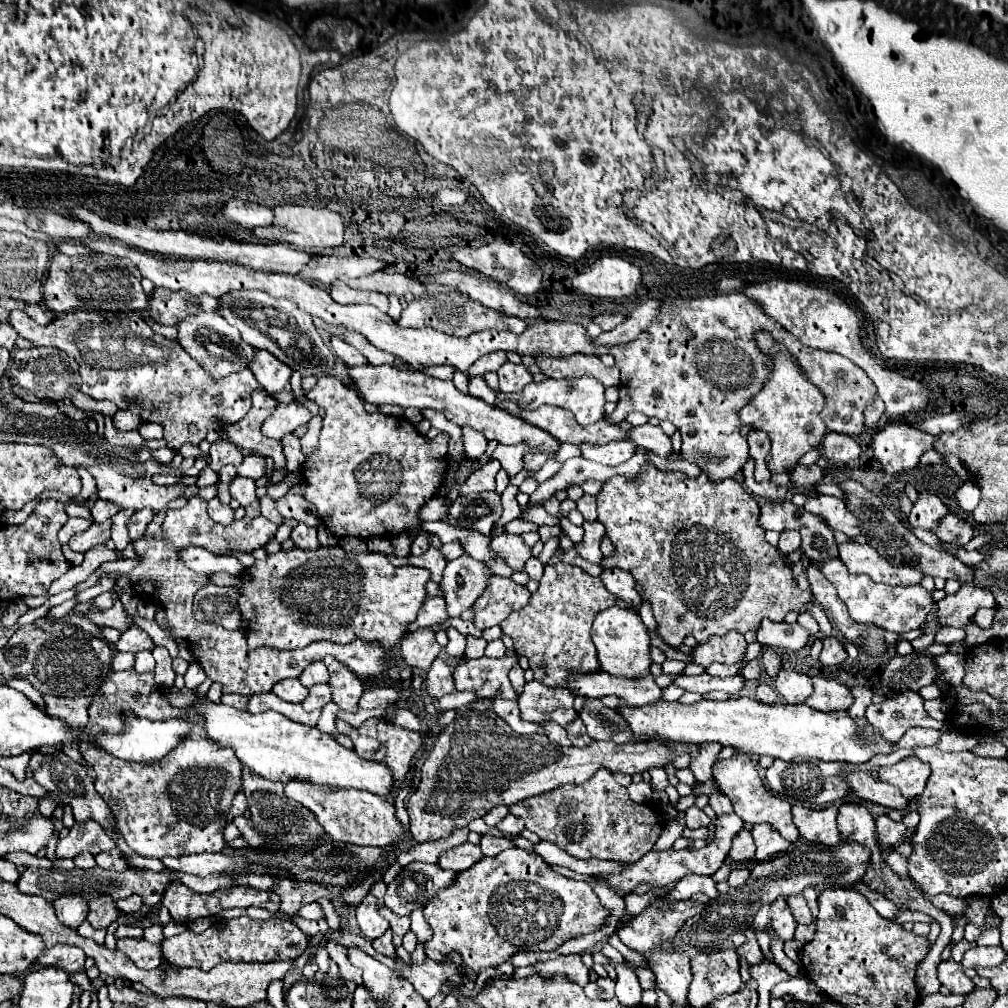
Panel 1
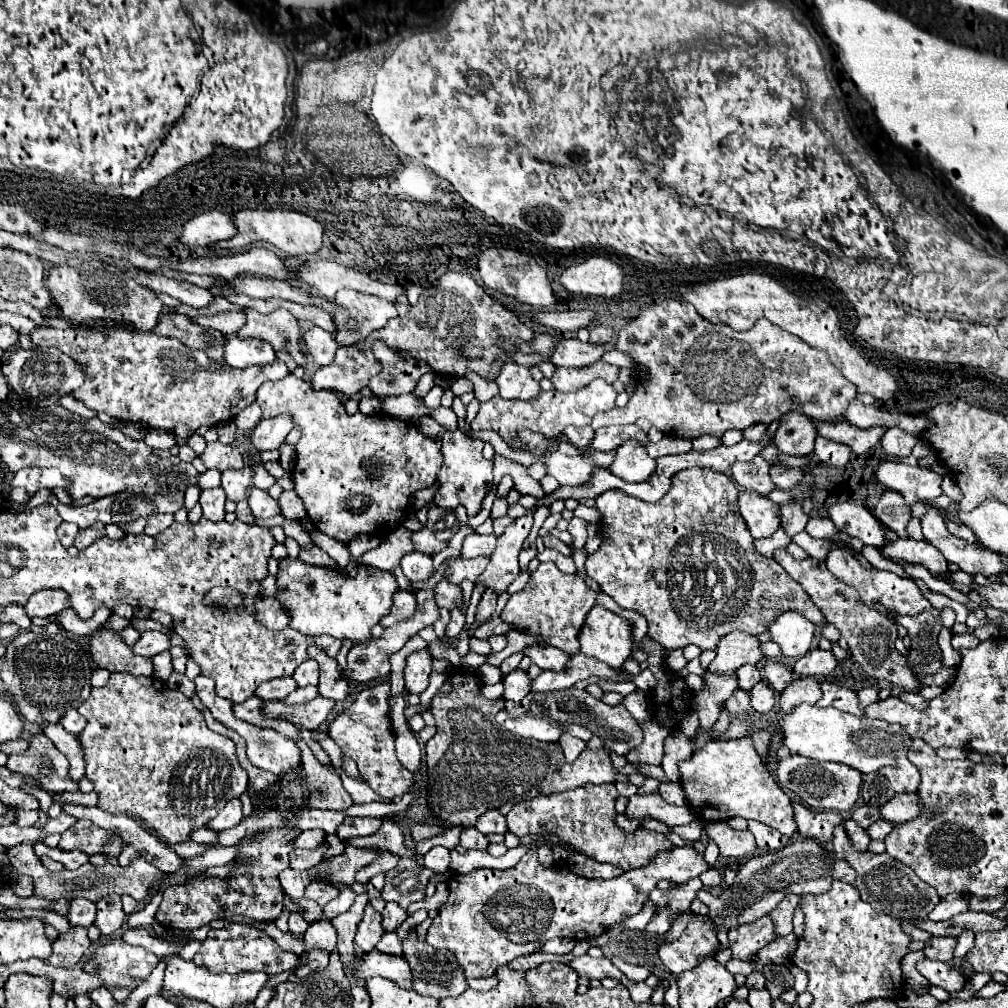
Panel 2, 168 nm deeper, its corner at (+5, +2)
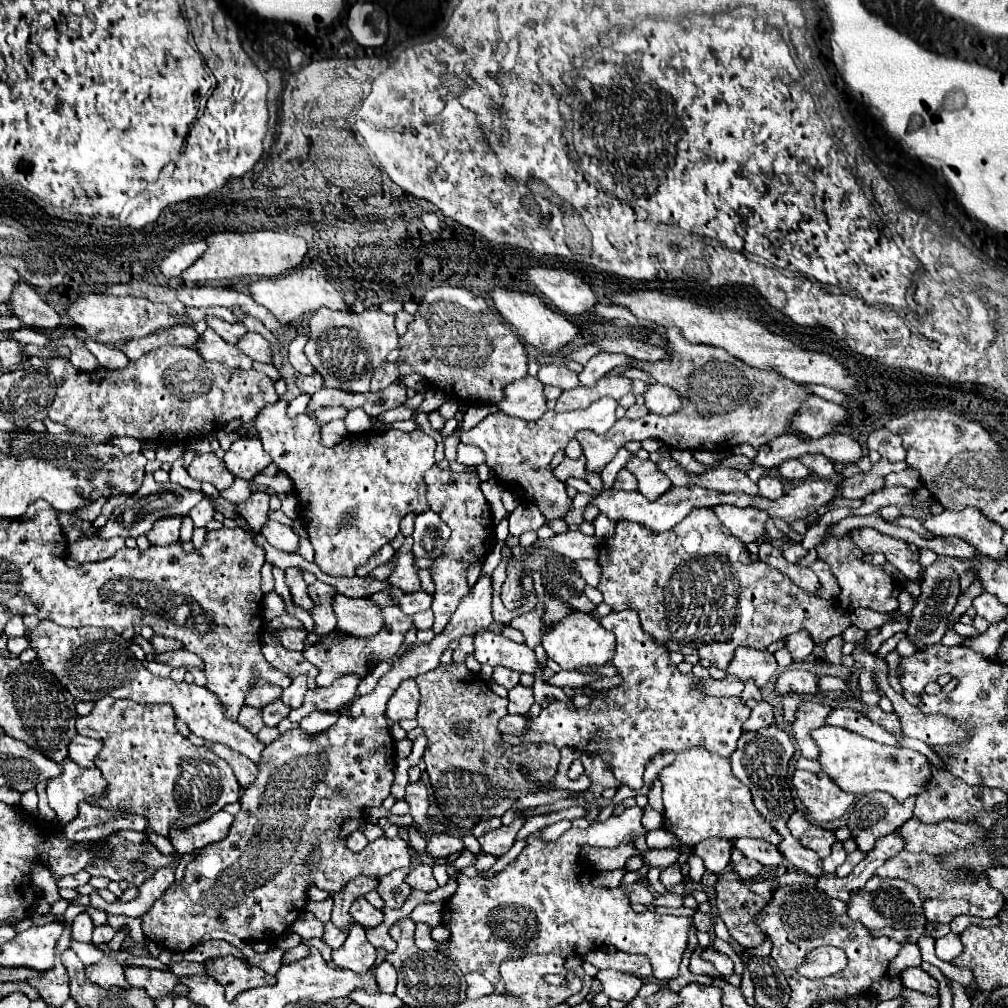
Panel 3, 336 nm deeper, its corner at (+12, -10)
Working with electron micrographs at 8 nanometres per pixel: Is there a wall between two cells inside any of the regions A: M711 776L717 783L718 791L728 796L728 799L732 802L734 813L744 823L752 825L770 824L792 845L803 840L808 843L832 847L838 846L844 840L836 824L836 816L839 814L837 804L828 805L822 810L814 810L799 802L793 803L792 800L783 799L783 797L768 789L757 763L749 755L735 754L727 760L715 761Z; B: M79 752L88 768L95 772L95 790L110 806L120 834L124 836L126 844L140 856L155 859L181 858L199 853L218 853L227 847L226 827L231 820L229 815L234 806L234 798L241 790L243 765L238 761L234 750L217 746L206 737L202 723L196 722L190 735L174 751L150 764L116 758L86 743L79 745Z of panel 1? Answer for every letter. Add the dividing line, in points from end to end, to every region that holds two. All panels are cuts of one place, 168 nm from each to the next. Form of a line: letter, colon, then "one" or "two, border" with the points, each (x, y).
A: two, border (793, 803), (790, 808), (792, 820), (801, 839)
B: one

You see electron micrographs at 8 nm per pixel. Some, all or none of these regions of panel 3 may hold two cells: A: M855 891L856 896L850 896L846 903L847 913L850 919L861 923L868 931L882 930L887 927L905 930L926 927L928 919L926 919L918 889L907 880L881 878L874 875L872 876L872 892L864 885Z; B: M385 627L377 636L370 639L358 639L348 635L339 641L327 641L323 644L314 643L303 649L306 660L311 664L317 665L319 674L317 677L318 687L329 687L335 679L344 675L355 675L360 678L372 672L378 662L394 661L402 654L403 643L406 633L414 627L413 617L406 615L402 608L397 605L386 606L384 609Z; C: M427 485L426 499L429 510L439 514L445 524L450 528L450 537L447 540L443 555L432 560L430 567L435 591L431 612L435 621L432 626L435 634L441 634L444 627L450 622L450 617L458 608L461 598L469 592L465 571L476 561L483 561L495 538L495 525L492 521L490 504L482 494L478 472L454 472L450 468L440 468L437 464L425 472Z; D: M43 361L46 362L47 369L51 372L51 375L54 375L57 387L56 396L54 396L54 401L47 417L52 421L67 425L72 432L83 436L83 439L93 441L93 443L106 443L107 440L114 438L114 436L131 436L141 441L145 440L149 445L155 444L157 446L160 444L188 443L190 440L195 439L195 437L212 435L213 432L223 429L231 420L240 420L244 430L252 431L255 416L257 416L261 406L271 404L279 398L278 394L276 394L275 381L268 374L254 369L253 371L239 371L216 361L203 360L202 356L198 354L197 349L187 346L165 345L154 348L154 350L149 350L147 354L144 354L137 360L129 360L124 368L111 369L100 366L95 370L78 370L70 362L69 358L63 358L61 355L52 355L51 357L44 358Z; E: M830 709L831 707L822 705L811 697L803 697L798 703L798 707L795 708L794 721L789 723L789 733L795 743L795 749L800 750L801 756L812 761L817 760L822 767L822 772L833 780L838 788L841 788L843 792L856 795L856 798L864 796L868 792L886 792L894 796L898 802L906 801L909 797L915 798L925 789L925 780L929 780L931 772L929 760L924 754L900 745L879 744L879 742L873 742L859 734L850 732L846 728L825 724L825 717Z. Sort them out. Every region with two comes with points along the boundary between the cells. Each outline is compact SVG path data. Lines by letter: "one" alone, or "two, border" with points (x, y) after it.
A: one
B: one
C: one
D: one
E: two, border (825, 724), (815, 727), (810, 732), (810, 737), (818, 750), (817, 759)

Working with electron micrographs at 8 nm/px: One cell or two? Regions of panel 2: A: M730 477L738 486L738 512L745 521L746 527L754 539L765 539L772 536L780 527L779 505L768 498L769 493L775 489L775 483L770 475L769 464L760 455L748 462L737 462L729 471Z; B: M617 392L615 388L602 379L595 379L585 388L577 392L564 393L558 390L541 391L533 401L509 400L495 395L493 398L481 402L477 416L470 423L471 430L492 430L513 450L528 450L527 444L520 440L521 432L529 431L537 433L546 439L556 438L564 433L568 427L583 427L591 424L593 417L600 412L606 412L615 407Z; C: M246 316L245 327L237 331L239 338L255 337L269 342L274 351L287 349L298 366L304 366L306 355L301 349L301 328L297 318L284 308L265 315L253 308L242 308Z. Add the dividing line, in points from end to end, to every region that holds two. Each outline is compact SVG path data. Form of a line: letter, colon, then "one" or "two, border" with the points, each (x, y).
A: two, border (739, 489), (748, 489), (767, 496)
B: one
C: one

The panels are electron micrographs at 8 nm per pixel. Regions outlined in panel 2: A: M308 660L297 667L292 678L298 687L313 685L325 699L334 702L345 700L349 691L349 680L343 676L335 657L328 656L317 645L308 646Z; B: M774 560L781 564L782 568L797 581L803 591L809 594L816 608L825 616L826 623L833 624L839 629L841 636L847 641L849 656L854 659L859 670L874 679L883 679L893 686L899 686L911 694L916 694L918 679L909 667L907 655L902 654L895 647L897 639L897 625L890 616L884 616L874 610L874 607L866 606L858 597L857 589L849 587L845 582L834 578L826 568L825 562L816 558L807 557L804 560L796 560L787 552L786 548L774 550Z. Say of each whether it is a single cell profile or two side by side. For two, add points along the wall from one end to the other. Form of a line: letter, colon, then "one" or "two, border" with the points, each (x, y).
A: two, border (308, 659), (314, 659), (317, 663), (319, 675), (316, 687)
B: one

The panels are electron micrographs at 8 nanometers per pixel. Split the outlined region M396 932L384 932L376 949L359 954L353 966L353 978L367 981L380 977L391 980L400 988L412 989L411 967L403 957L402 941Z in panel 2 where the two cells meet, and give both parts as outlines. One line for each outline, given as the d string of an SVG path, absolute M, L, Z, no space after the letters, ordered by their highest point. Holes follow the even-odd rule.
M384 932L379 939L376 949L382 954L390 954L391 956L403 956L402 941L397 938L396 932Z
M377 949L359 954L353 966L353 978L367 981L369 978L380 977L391 980L400 988L412 989L411 967L403 956L382 954Z

